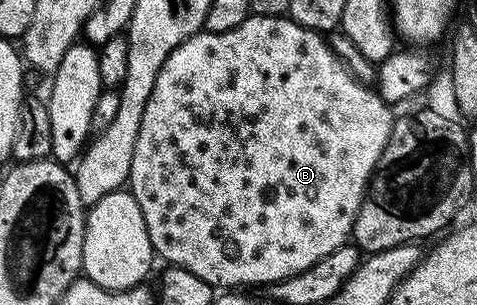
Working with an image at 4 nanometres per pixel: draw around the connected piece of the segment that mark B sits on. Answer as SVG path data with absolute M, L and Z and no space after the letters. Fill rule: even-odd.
M251 16L244 20L244 24L232 28L232 32L194 34L179 44L168 60L164 60L164 68L160 68L160 76L156 76L152 96L148 96L144 120L140 120L140 136L136 136L128 189L136 204L140 204L140 212L144 212L150 243L154 246L155 255L161 261L163 258L163 263L184 268L200 276L200 280L208 280L208 284L216 288L265 287L288 276L296 276L296 272L304 272L304 268L312 268L316 260L324 260L328 252L336 252L336 248L351 241L358 209L366 196L370 177L374 175L376 164L388 144L394 119L389 105L380 97L377 89L354 79L346 65L330 51L329 41L319 31L309 30L289 16ZM170 126L178 134L170 134Z

